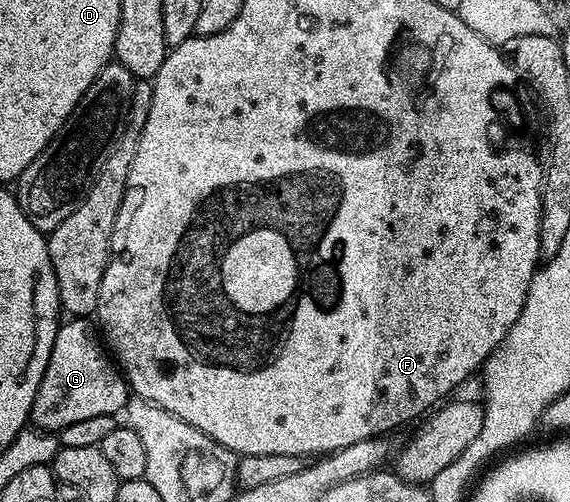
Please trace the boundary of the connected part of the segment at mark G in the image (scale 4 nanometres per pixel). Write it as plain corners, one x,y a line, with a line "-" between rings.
74,317
65,321
57,327
55,344
29,413
32,425
41,431
60,432
67,424
90,416
120,415
131,397
129,383
103,345
94,323

